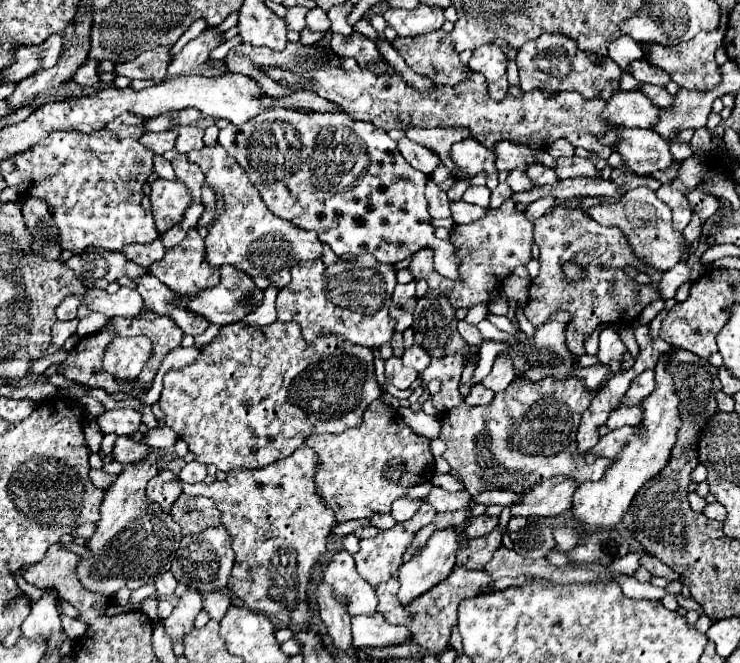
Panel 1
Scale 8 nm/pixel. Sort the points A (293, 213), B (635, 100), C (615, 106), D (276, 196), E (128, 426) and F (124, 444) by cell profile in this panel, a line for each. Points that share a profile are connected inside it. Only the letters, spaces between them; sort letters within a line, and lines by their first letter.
A D
B C
E
F

